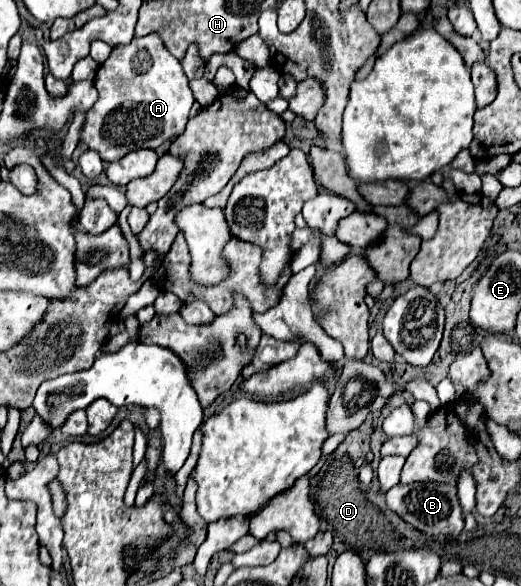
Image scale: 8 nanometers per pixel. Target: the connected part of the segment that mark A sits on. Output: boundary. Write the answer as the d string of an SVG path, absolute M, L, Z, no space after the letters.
M158 34L134 38L130 44L112 48L110 58L96 72L98 100L86 114L82 142L96 150L104 162L116 162L140 148L158 148L182 134L194 104L182 64L166 50Z

